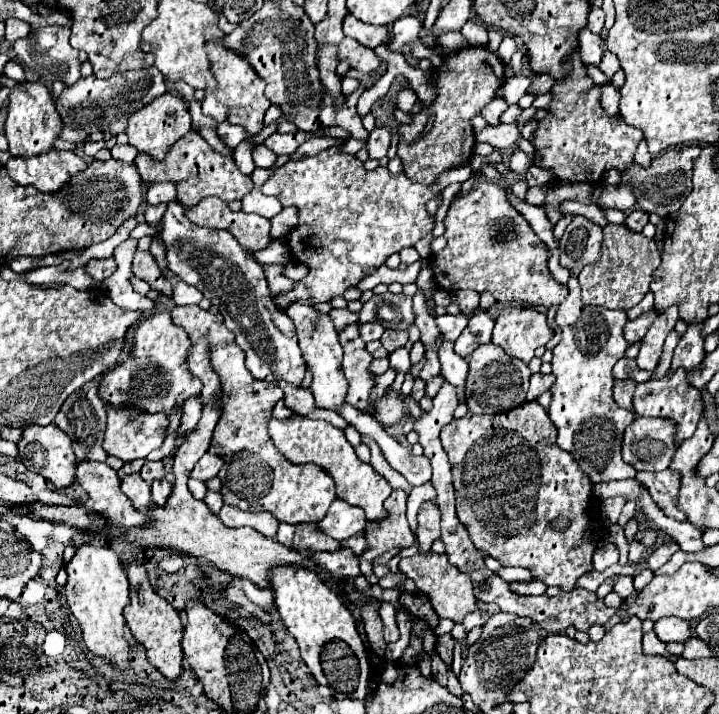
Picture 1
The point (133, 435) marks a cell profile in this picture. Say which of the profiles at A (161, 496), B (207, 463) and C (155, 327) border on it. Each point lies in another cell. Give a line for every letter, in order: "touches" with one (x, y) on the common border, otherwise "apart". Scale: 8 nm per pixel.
A: apart
B: apart
C: touches (138, 410)

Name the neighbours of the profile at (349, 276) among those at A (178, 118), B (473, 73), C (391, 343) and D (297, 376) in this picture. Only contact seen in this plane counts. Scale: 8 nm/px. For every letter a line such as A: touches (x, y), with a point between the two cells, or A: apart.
A: apart
B: touches (436, 178)
C: apart
D: touches (278, 307)

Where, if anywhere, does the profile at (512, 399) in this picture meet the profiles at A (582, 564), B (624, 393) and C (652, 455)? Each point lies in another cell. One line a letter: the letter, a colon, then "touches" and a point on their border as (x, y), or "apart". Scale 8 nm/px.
A: touches (497, 413)
B: apart
C: apart

